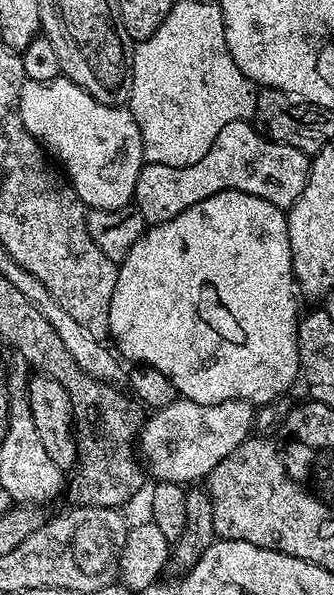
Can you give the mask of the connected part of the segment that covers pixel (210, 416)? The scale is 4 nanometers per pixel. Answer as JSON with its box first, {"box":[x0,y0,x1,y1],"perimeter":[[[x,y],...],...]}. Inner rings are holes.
{"box":[136,398,255,485],"perimeter":[[[177,398],[169,403],[167,407],[159,407],[153,412],[154,415],[145,420],[136,444],[144,467],[155,476],[155,480],[181,483],[183,485],[194,485],[205,480],[216,465],[232,451],[242,444],[245,439],[251,438],[255,430],[255,404],[247,399],[233,399],[232,401],[220,401],[216,404],[200,404],[191,399]]]}

